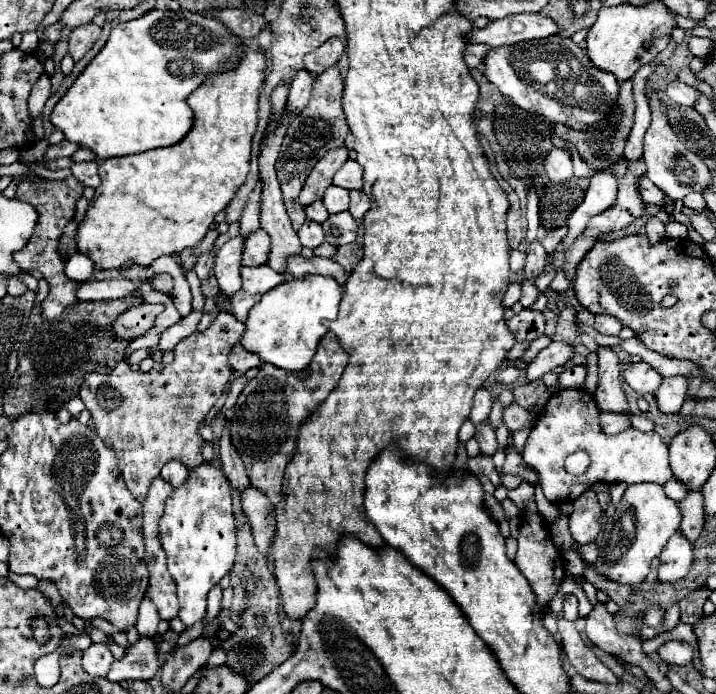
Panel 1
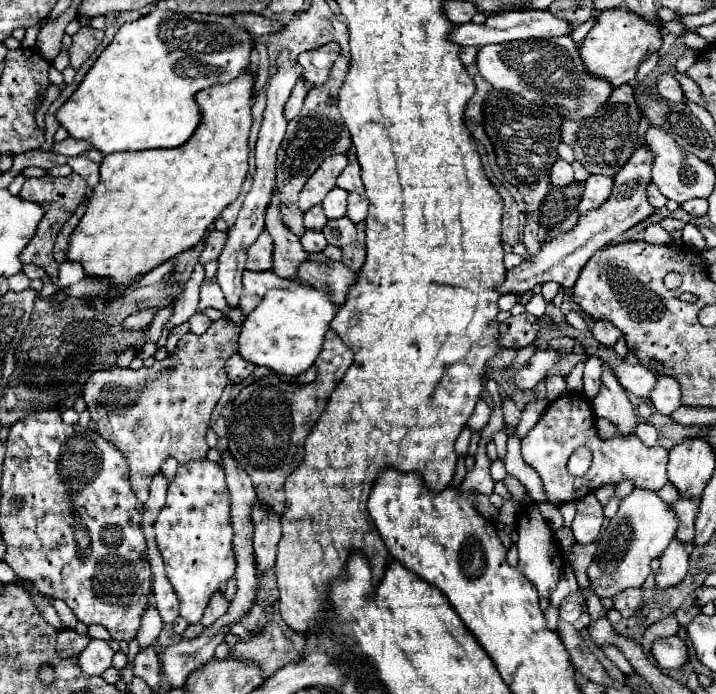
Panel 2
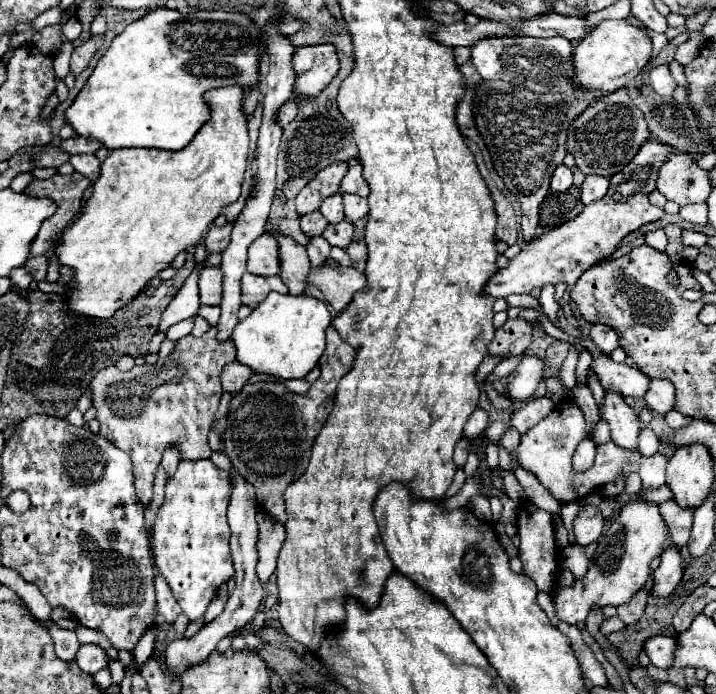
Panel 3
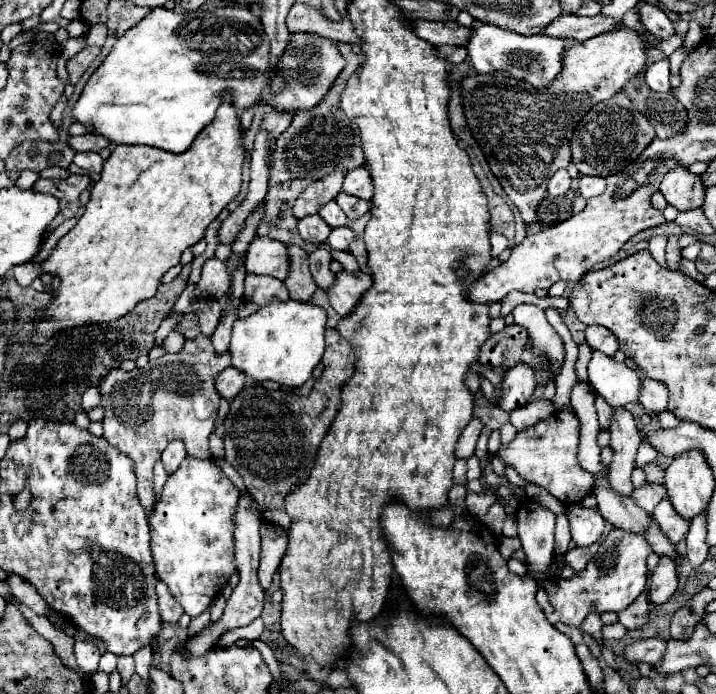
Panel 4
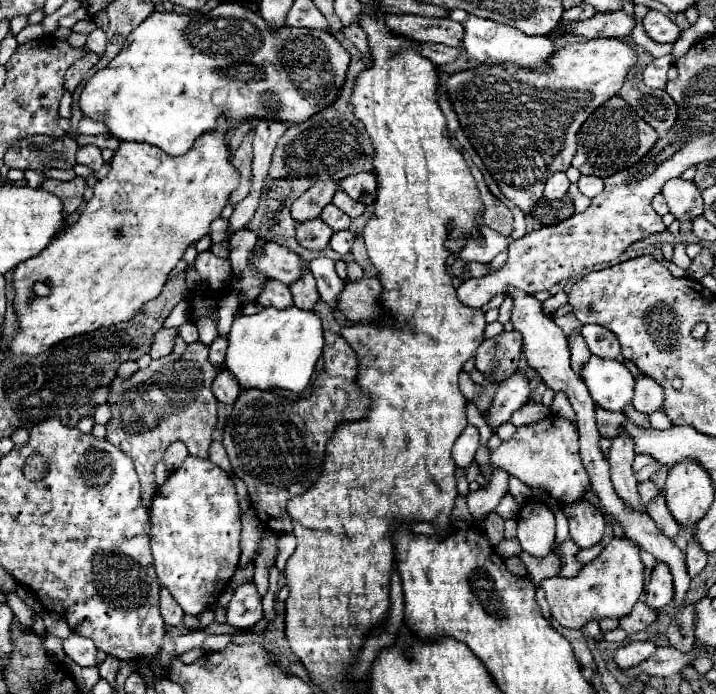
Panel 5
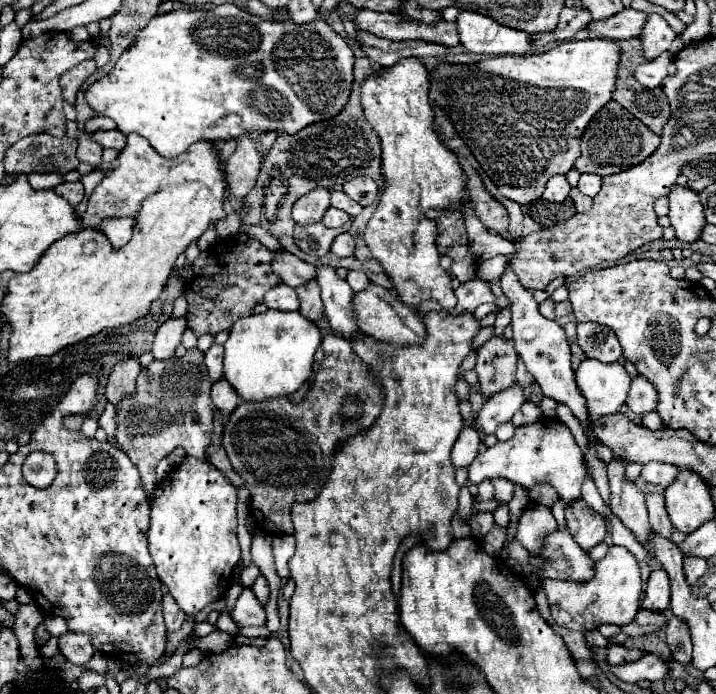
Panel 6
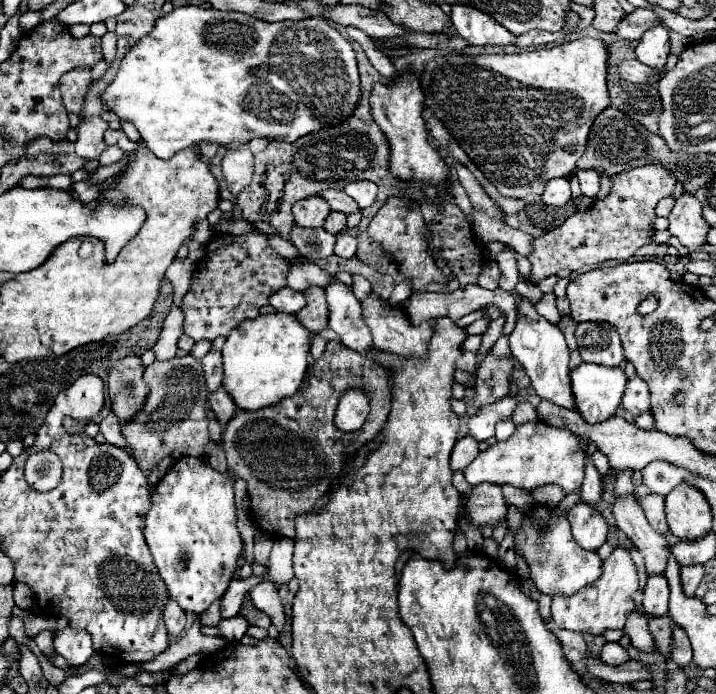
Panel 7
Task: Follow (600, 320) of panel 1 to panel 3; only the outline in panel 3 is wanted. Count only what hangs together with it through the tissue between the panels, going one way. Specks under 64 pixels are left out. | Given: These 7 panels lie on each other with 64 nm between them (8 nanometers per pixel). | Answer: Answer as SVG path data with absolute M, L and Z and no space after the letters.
M592 324L590 328L590 340L604 352L604 354L610 354L616 346L618 346L618 334L604 326L604 324Z

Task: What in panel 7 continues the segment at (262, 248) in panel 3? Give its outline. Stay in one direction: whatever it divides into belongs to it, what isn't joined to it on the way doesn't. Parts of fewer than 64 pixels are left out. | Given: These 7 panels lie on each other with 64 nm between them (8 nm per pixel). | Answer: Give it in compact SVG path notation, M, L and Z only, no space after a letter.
M296 262L290 266L290 272L288 272L288 286L298 292L308 290L310 286L326 288L330 282L332 282L332 274L324 272L312 262Z

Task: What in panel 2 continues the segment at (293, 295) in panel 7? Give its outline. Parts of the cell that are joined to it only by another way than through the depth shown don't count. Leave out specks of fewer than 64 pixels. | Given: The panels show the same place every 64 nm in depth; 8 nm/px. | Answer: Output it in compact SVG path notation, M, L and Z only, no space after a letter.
M244 272L242 278L244 290L242 290L242 298L240 298L240 310L244 310L244 314L252 312L256 306L256 298L262 300L264 294L270 288L288 288L290 282L278 278L274 272Z

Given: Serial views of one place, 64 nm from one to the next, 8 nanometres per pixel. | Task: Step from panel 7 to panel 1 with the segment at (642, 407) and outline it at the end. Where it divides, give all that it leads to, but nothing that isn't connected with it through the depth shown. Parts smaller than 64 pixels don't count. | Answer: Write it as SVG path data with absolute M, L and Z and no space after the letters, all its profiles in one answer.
M684 376L664 378L660 388L654 392L658 410L664 414L678 412L686 400L686 390L688 390L688 380Z

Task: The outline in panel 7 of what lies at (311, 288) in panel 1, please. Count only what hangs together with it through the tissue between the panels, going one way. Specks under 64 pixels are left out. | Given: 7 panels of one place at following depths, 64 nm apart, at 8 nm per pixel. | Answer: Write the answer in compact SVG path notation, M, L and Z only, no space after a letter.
M264 314L254 320L244 320L240 328L232 330L222 346L222 368L224 368L224 380L222 386L234 400L234 404L240 410L260 410L268 408L272 404L278 404L282 398L288 398L296 394L296 390L302 384L302 378L308 370L308 354L312 344L312 332L308 332L292 314Z

